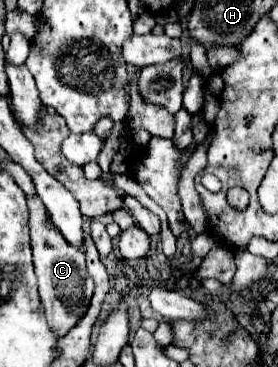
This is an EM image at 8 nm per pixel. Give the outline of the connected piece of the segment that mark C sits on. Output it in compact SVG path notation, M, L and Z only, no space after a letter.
M40 198L28 200L30 210L30 238L32 238L32 252L34 252L34 268L38 276L38 290L40 298L44 302L44 312L48 318L48 324L58 336L66 336L72 326L84 316L84 310L88 310L88 302L94 292L94 280L88 276L84 254L78 250L72 250L64 236L48 226L48 212Z

